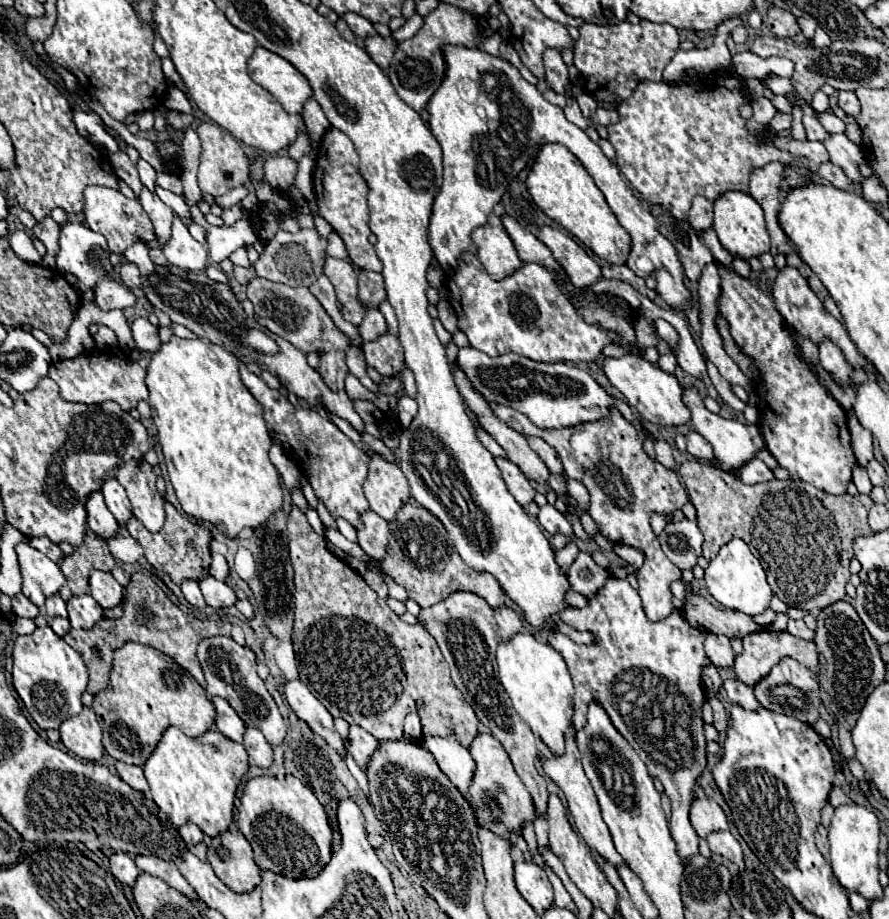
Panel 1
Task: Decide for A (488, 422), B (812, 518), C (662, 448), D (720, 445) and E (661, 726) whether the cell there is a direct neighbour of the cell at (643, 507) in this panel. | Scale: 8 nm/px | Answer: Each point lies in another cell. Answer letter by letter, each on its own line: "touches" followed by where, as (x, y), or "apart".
A: touches (505, 422)
B: touches (682, 484)
C: touches (663, 465)
D: apart
E: touches (645, 613)

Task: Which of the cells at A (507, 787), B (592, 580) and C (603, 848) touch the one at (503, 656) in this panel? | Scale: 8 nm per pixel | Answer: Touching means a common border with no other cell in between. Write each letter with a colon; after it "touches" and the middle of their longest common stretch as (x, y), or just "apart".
A: apart
B: apart
C: touches (564, 746)

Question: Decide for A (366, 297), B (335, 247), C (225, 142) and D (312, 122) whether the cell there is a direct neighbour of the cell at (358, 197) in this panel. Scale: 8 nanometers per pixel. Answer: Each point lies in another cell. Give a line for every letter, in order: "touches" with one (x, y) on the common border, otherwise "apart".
A: touches (370, 270)
B: touches (343, 242)
C: apart
D: touches (322, 136)

